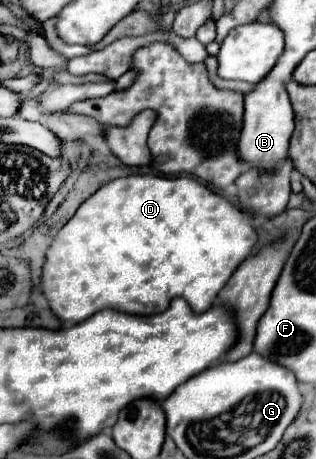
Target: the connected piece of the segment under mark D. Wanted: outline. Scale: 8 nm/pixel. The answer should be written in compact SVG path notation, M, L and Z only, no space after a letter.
M126 176L112 180L76 210L56 238L46 252L40 286L52 314L62 322L74 324L104 308L136 316L160 314L176 296L186 298L196 312L204 312L212 306L238 262L256 244L254 226L226 198L188 176Z

